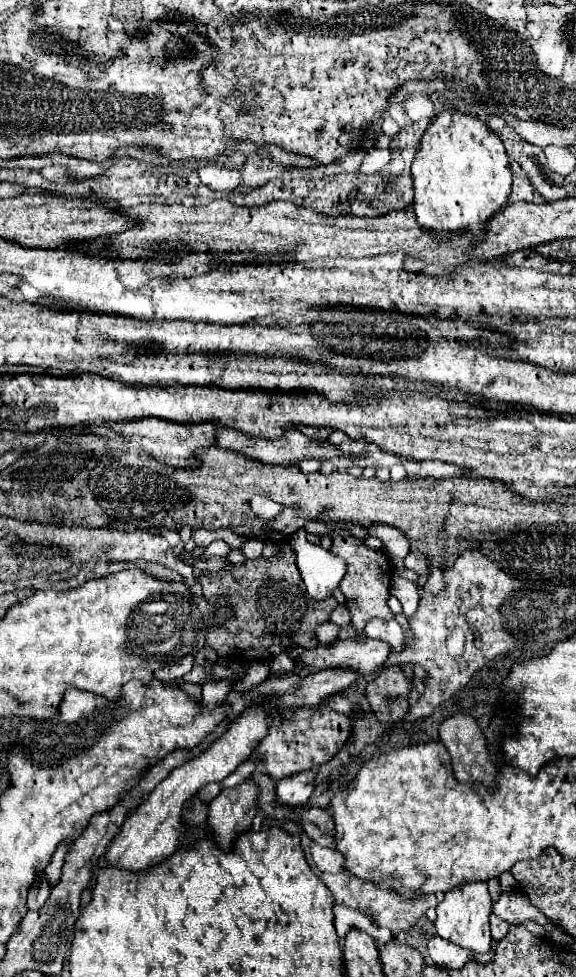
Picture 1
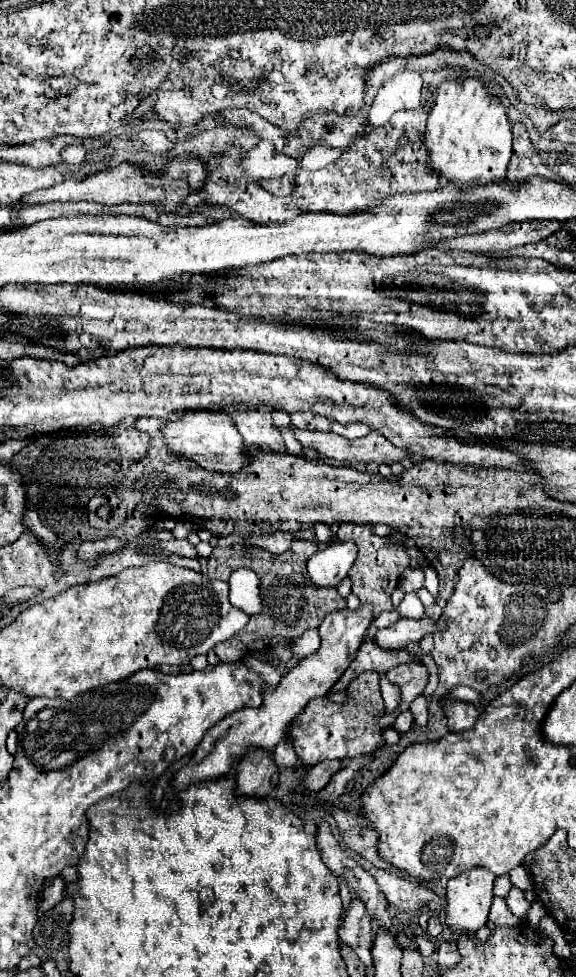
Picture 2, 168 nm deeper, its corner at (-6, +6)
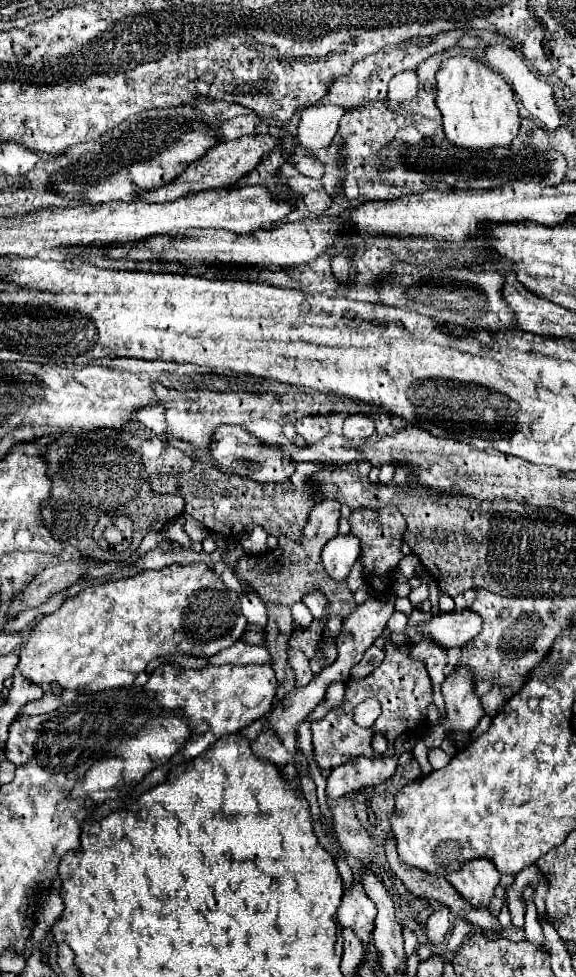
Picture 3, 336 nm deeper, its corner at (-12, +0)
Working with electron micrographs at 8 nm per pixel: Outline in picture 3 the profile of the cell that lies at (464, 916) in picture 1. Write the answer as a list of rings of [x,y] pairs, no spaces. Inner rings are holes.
[[[475,858],[473,862],[465,862],[459,872],[447,874],[447,880],[471,906],[489,906],[499,878],[501,874],[489,858]]]

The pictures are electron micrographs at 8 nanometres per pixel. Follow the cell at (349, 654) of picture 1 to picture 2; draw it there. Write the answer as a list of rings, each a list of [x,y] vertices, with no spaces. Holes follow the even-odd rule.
[[[425,616],[423,620],[399,620],[389,628],[379,628],[373,642],[385,650],[399,650],[411,642],[419,642],[425,634],[433,634],[439,628],[443,628],[443,618],[431,620]]]

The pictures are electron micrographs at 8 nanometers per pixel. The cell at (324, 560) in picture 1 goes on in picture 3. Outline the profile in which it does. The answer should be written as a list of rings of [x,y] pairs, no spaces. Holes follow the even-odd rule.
[[[337,534],[325,544],[321,558],[333,580],[345,580],[359,558],[359,538],[355,534]]]

